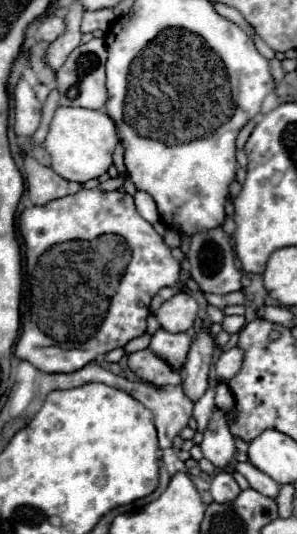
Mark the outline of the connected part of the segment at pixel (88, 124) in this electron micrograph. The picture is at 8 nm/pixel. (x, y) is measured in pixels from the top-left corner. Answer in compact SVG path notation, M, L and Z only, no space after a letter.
M59 107L55 111L43 147L51 155L51 167L55 173L59 173L67 181L87 183L107 173L107 169L111 167L111 155L117 141L119 139L115 123L107 113L77 107Z

